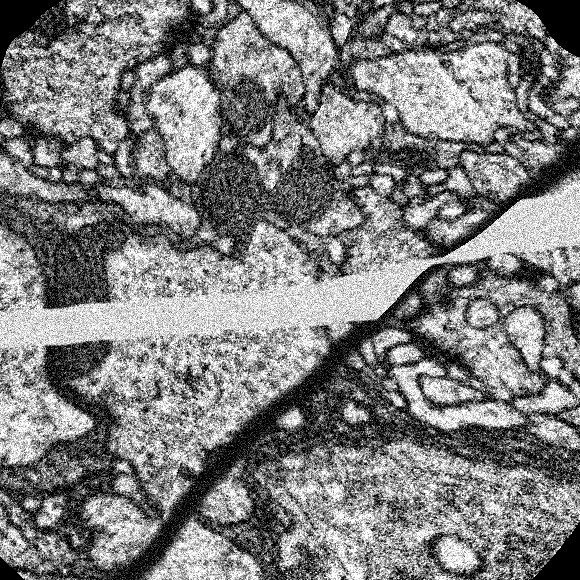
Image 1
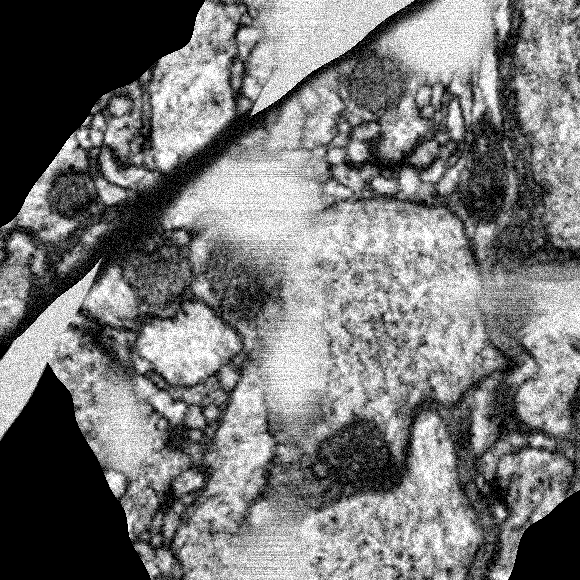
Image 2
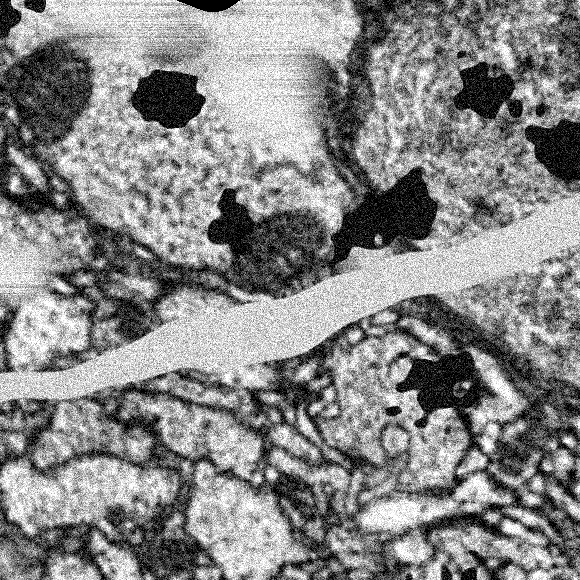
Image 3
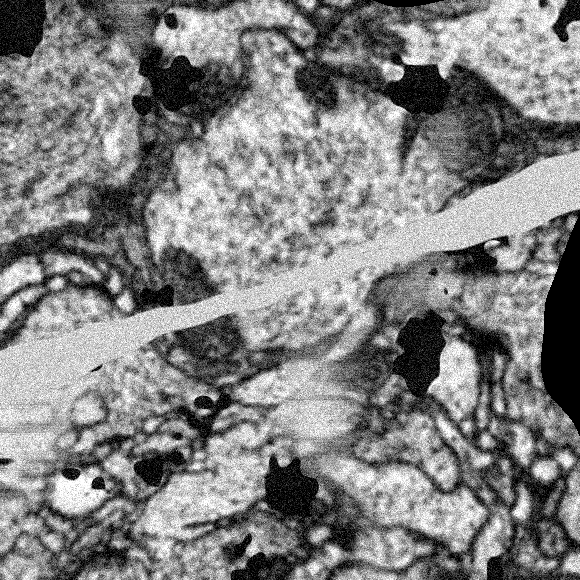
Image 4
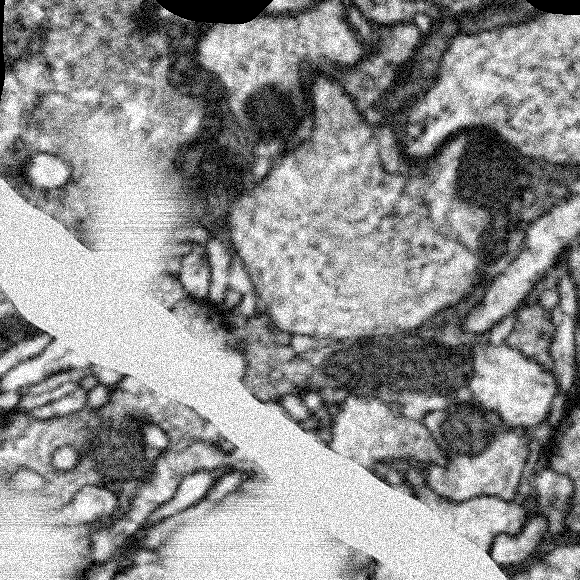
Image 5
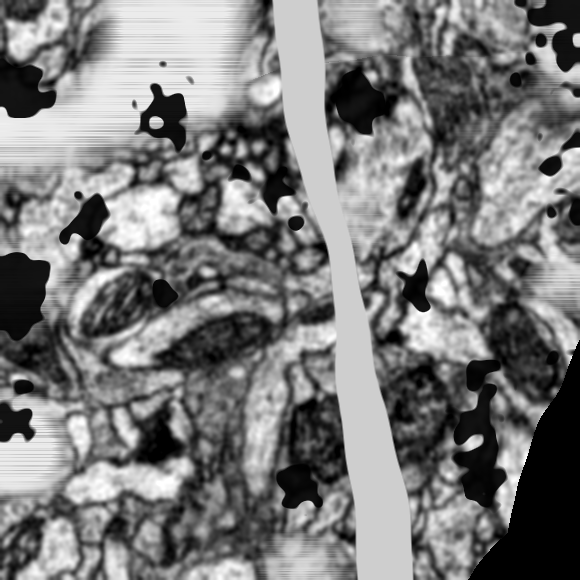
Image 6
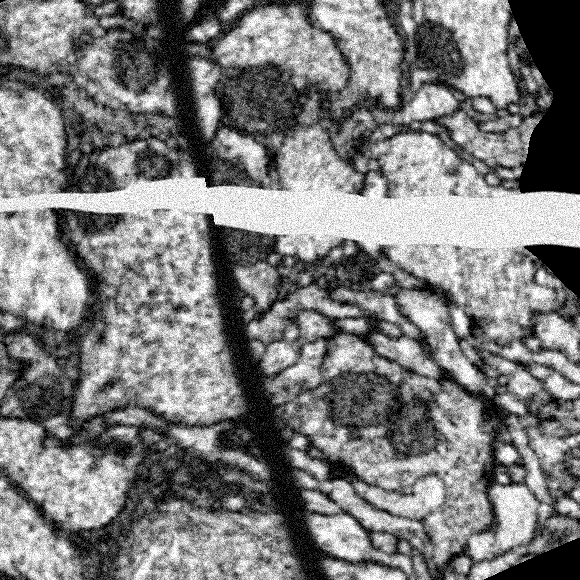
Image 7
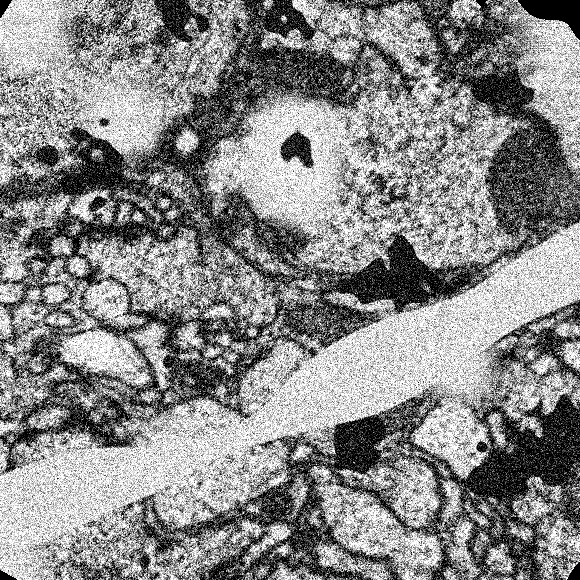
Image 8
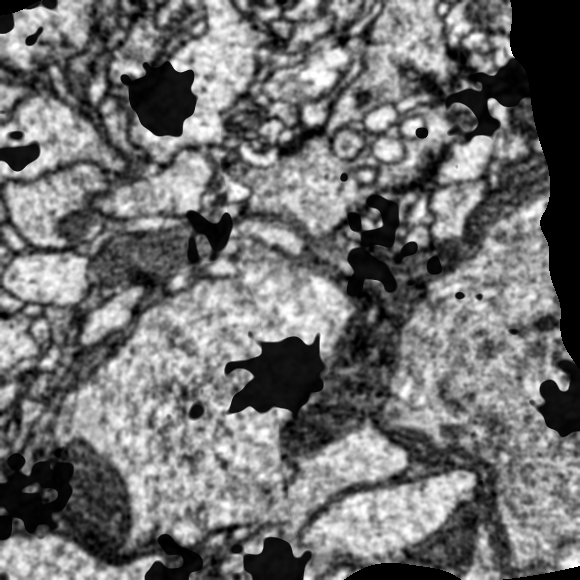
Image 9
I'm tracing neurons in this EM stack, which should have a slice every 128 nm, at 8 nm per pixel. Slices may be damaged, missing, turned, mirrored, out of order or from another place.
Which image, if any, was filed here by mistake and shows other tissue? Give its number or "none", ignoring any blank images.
6

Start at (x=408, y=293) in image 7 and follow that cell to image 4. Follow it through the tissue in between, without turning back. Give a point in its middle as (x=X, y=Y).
(x=80, y=490)

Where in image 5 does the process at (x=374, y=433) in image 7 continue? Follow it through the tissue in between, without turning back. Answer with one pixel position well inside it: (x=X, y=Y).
(x=107, y=436)

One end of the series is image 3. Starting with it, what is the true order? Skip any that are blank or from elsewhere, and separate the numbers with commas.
3, 4, 8, 9, 1, 5, 2, 7

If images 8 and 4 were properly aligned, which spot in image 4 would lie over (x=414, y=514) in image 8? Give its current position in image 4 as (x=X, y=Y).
(x=438, y=477)

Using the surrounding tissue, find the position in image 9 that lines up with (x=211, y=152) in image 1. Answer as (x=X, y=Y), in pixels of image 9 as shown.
(x=87, y=267)

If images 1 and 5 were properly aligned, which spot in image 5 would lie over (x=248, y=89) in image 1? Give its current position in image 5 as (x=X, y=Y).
(x=478, y=443)

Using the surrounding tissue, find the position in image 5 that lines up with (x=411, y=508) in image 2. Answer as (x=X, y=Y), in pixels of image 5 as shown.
(x=482, y=115)

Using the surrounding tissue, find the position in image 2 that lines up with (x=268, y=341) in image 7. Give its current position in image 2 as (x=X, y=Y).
(x=345, y=169)

